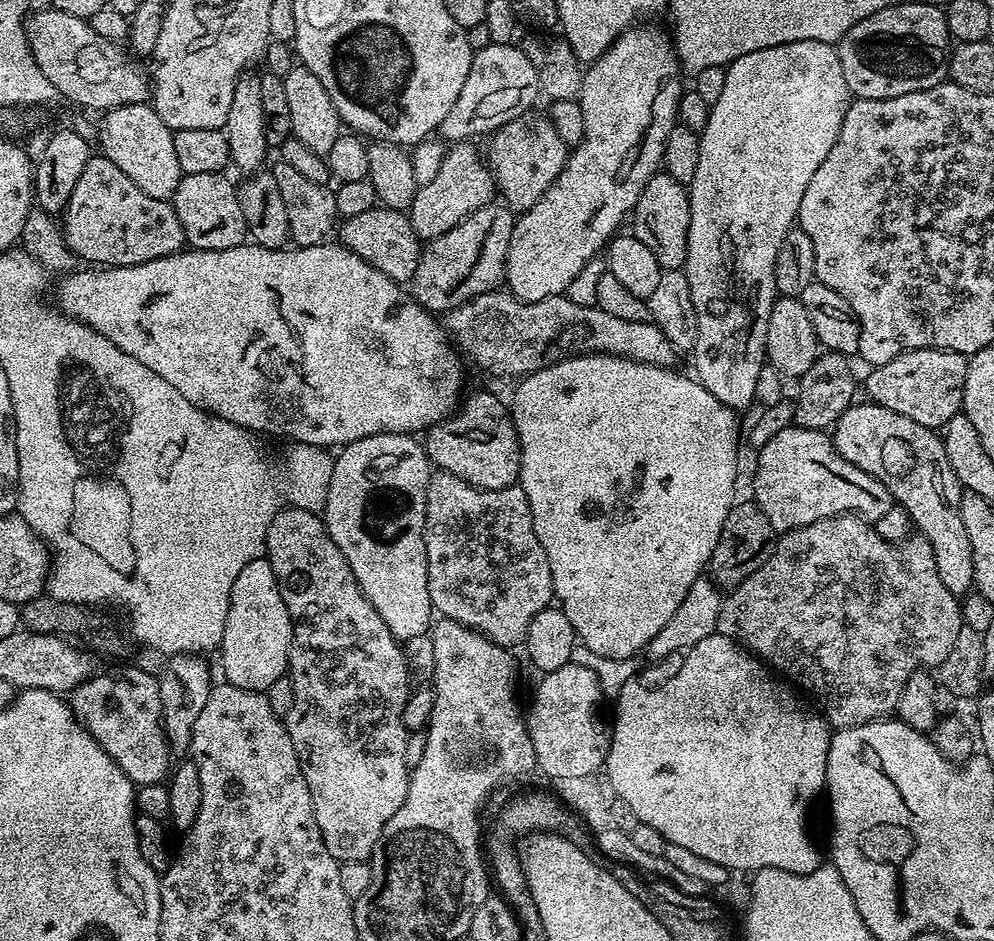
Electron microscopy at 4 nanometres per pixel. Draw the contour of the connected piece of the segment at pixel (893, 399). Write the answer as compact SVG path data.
M919 348L895 356L890 362L877 364L865 380L862 388L868 391L867 399L874 404L894 410L894 414L906 414L922 426L933 430L943 429L950 418L961 415L964 407L964 383L969 357L962 352L941 348Z

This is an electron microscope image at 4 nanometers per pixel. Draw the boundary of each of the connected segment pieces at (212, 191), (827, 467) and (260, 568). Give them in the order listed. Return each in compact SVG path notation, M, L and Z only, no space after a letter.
M214 174L181 175L178 190L170 201L173 210L182 222L185 241L192 248L202 250L230 250L245 243L247 224L239 206L237 185L227 180L227 175Z
M795 426L781 430L779 434L774 434L774 438L770 438L770 442L766 442L766 446L759 448L755 455L756 473L752 476L752 492L756 495L753 496L754 502L762 510L762 514L770 518L770 526L778 534L845 514L863 516L865 520L875 522L894 505L890 490L886 490L886 486L878 482L878 478L866 474L866 470L858 470L858 466L846 462L846 458L838 454L827 431Z
M267 558L251 560L238 570L228 595L224 636L218 649L224 663L223 679L242 690L265 693L288 671L288 651L292 645L292 619L282 602L274 570Z

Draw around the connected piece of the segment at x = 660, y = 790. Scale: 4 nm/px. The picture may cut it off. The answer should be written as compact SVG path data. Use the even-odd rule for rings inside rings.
M719 634L702 638L698 646L683 653L681 660L684 661L681 662L680 669L661 688L647 688L646 685L639 684L639 679L633 678L622 686L620 695L615 697L616 721L613 719L610 724L612 741L608 747L606 777L616 791L616 798L622 799L626 806L634 810L639 823L654 826L654 830L658 830L658 834L662 834L669 844L686 846L686 850L694 850L694 854L702 854L702 858L710 858L710 862L718 862L723 868L737 868L740 872L748 872L747 874L755 874L762 868L777 868L794 874L804 874L819 868L822 857L804 829L804 812L800 809L800 804L810 803L812 795L819 788L821 791L825 787L824 775L830 739L828 721L819 711L811 712L787 683L777 679L747 648L730 638Z

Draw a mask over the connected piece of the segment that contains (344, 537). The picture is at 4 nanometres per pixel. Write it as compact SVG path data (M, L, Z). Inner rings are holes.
M379 432L370 438L358 438L354 442L343 445L335 453L332 465L334 466L334 474L330 474L330 494L326 498L326 506L322 513L322 519L324 525L328 528L330 538L338 546L338 550L342 550L346 562L350 566L350 570L354 574L358 586L362 590L362 594L370 602L370 606L374 606L374 610L378 612L382 618L382 622L386 622L390 634L394 634L396 640L405 642L414 637L414 635L427 633L434 620L434 609L432 599L430 598L430 590L428 589L428 567L426 566L426 546L424 545L424 519L426 518L426 490L428 489L428 483L430 482L434 468L428 459L427 452L424 450L423 443L415 435L407 432Z

